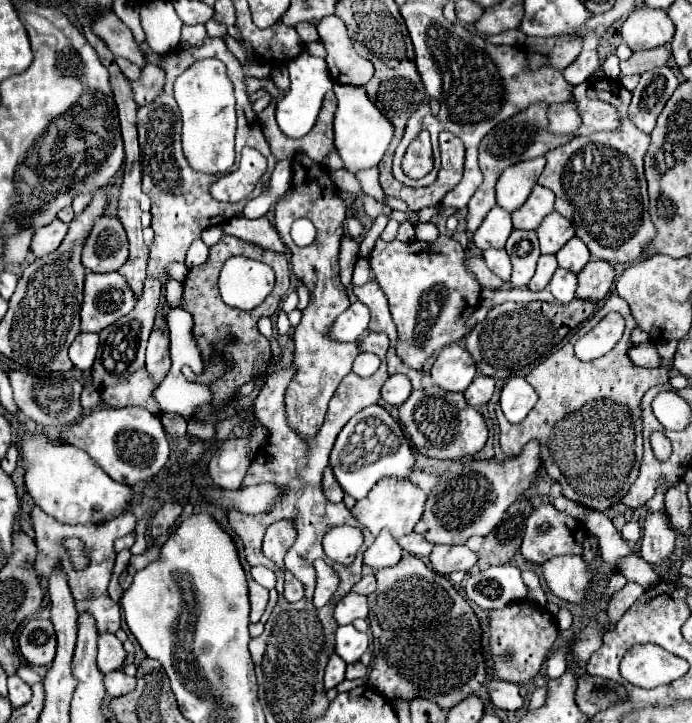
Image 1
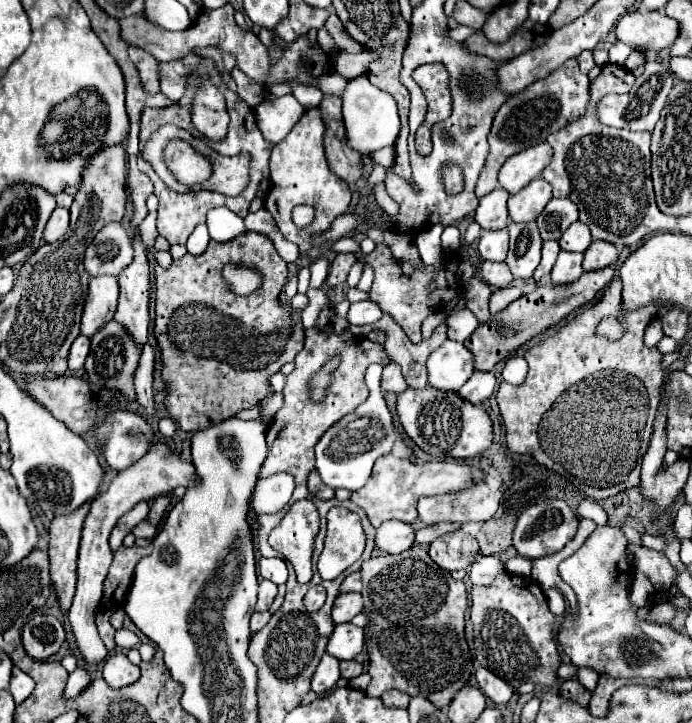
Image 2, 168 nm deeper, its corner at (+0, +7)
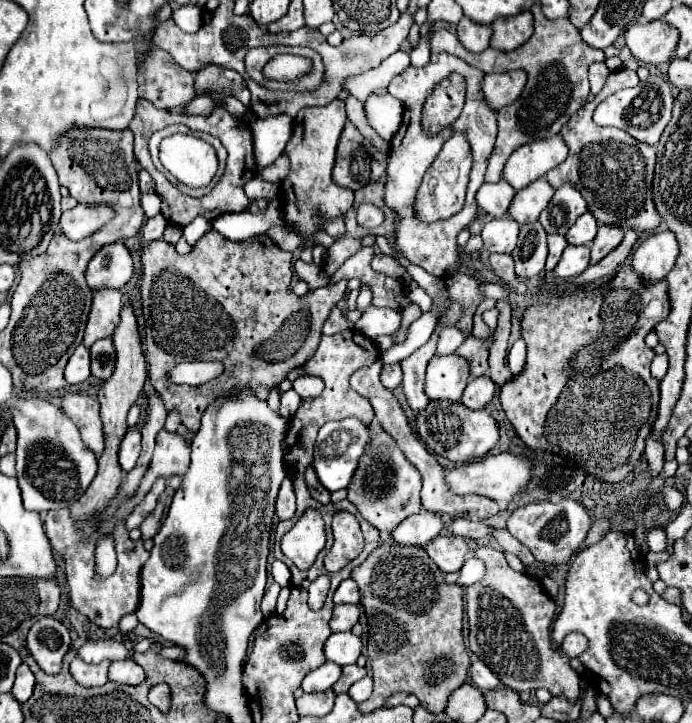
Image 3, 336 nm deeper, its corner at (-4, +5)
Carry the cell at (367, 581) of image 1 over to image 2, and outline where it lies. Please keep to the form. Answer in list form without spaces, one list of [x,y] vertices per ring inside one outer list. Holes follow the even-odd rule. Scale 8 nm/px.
[[[351,573],[343,579],[341,593],[347,593],[347,591],[361,591],[361,573]]]

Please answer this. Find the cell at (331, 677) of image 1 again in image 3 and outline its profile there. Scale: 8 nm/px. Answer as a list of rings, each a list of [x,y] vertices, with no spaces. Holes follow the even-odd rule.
[[[327,661],[323,667],[311,671],[311,673],[303,679],[301,689],[303,689],[305,693],[313,693],[313,691],[327,691],[327,689],[331,689],[331,687],[337,683],[339,677],[341,677],[341,667],[339,667],[337,663]]]

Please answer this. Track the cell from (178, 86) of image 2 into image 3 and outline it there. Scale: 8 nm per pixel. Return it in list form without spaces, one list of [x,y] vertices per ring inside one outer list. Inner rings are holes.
[[[211,65],[211,67],[197,71],[195,89],[197,91],[213,89],[213,91],[219,91],[225,95],[235,95],[245,107],[249,107],[249,103],[251,103],[251,93],[247,91],[243,77],[237,71],[231,71],[231,69],[219,67],[219,65]]]

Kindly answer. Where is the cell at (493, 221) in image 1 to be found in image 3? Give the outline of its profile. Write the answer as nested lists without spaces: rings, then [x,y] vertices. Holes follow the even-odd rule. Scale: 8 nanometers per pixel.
[[[499,179],[497,183],[483,183],[477,191],[477,203],[483,211],[491,213],[493,217],[503,217],[513,201],[515,189],[505,181]]]

